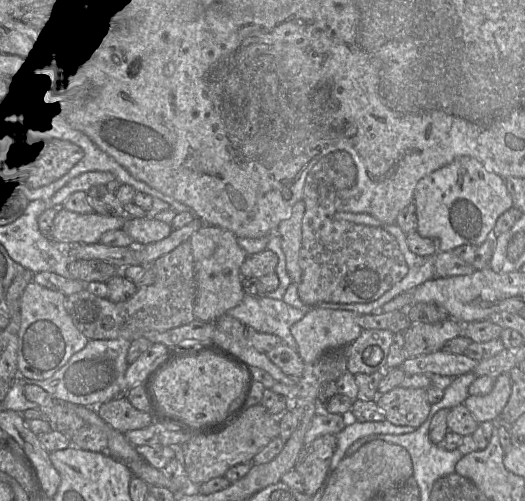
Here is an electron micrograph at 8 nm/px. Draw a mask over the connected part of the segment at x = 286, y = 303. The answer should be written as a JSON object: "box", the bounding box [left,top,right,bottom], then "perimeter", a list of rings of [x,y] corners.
{"box":[227,282,311,352],"perimeter":[[[292,282],[281,300],[271,298],[266,294],[262,297],[246,294],[237,306],[227,313],[243,323],[247,328],[277,335],[282,339],[283,343],[298,352],[298,344],[291,333],[291,326],[305,316],[309,307],[311,306],[306,306],[299,297],[298,284]]]}

